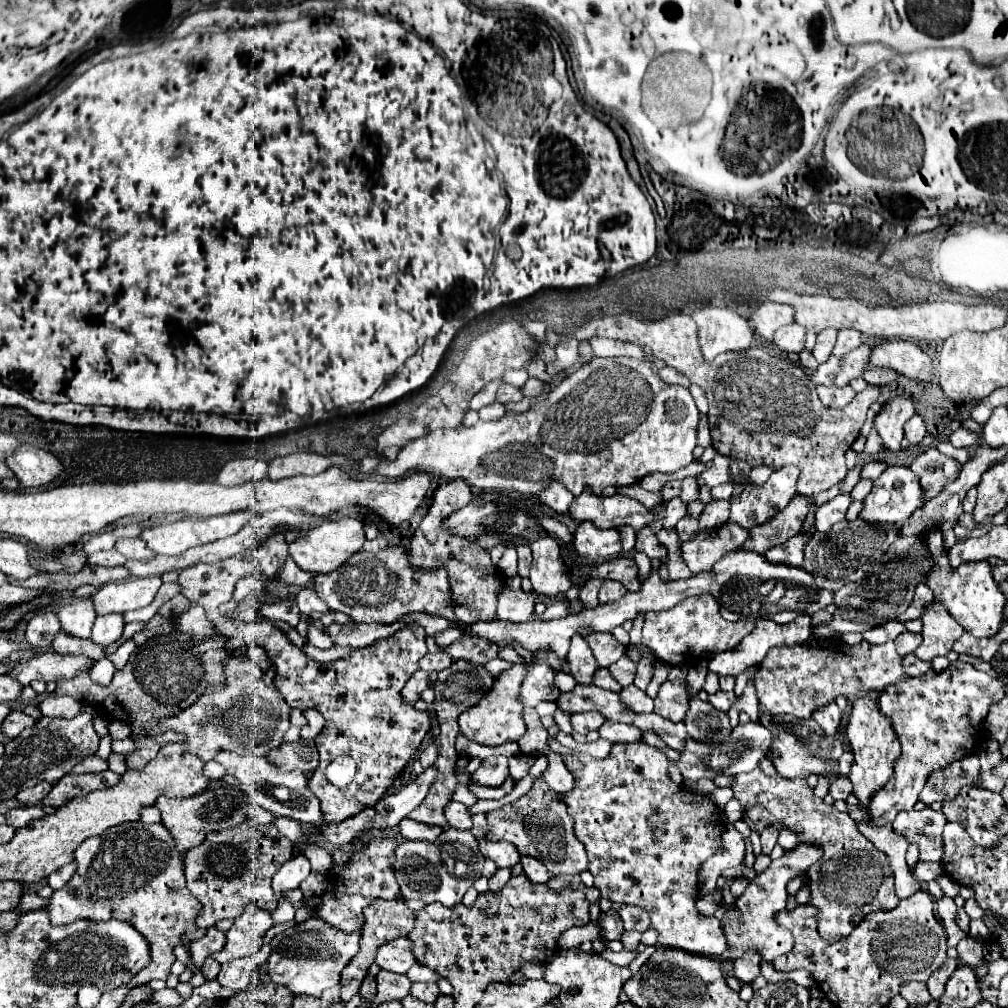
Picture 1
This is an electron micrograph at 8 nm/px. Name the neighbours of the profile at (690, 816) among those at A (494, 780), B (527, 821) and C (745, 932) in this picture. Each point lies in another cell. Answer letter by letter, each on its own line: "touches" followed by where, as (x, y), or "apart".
A: apart
B: touches (573, 829)
C: touches (725, 938)

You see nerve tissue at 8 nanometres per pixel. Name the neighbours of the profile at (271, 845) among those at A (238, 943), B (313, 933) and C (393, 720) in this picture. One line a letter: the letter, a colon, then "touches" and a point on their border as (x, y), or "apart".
A: touches (256, 906)
B: apart
C: apart

